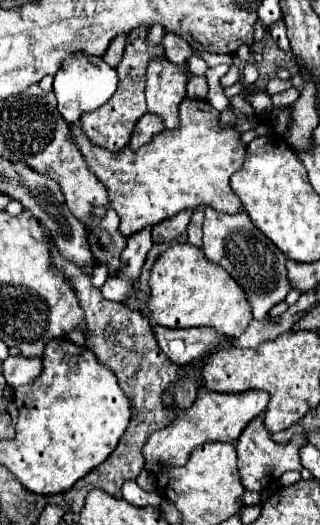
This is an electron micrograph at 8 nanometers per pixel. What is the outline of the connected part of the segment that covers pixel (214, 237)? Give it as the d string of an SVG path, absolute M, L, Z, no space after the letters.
M206 208L204 218L204 238L202 238L202 250L210 262L220 264L246 292L252 312L256 320L262 320L272 306L282 302L290 290L288 274L286 274L286 256L268 240L256 226L252 226L252 220L246 212L238 214L222 214L212 208Z

